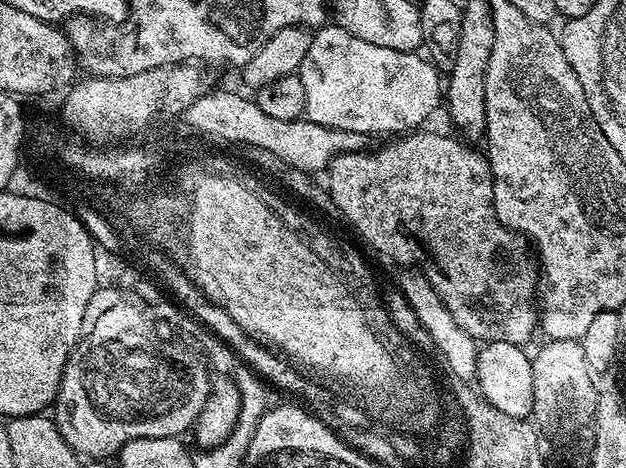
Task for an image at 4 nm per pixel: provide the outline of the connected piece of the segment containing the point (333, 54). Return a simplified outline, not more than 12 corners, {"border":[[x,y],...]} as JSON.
{"border":[[313,32],[304,119],[408,134],[443,104],[417,52]]}

